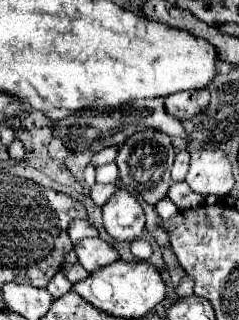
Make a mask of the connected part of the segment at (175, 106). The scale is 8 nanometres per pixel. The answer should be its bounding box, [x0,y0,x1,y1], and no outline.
[165,91,209,119]

